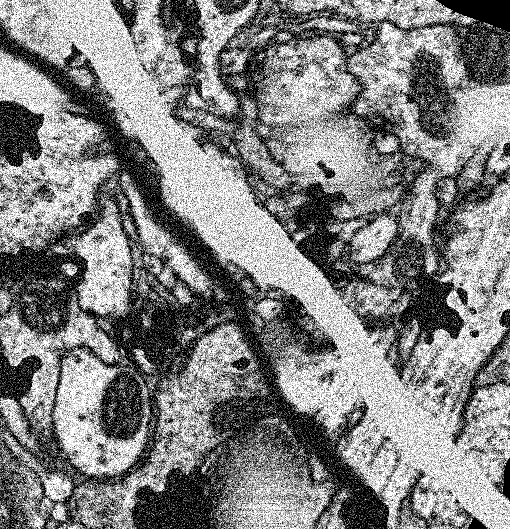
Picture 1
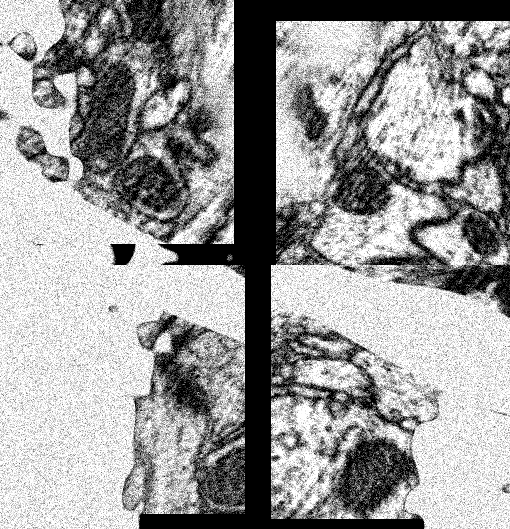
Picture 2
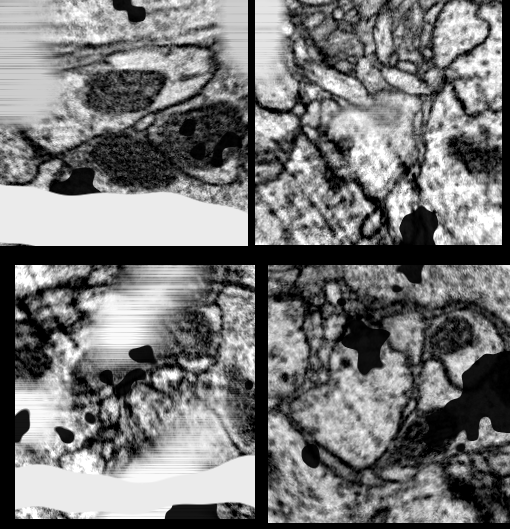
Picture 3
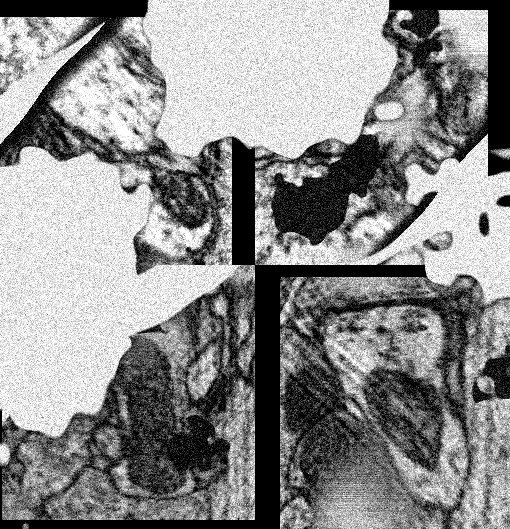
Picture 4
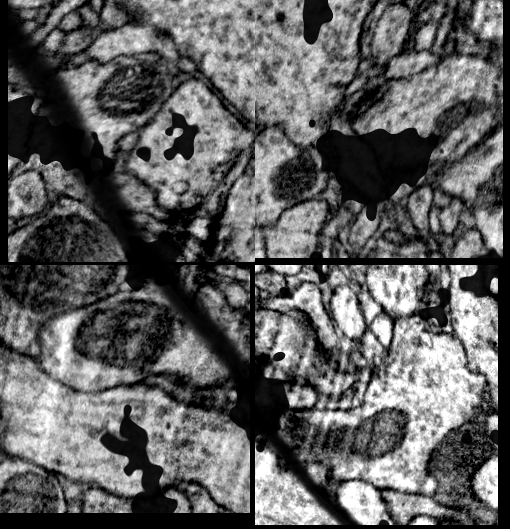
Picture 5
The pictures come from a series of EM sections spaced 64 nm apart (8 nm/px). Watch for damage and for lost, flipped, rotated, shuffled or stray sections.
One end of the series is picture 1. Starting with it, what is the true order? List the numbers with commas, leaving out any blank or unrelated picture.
1, 5, 4, 3, 2

